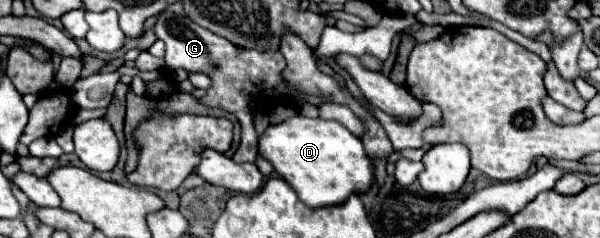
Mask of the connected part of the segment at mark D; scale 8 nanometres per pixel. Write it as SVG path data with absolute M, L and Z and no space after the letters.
M295 115L281 123L269 125L263 135L259 135L259 155L269 161L277 175L281 175L297 193L297 197L307 203L309 207L325 207L343 203L351 193L367 191L373 179L373 163L365 155L361 139L355 137L349 129L345 129L337 121L323 121L323 119L309 119L303 115Z

